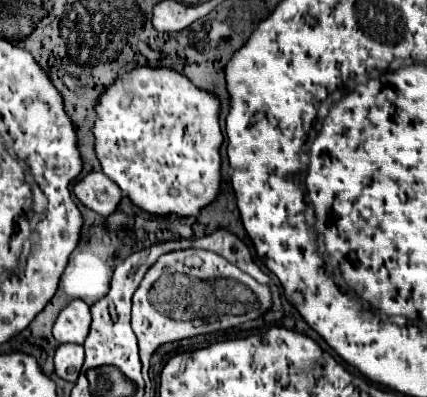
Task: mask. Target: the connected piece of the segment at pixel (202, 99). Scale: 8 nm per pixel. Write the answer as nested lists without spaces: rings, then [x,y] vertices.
[[[135,67],[115,83],[111,83],[95,103],[95,155],[101,171],[119,185],[125,197],[155,217],[197,217],[201,209],[211,205],[221,187],[221,145],[223,133],[219,125],[221,101],[217,95],[195,87],[181,71],[171,67]]]

